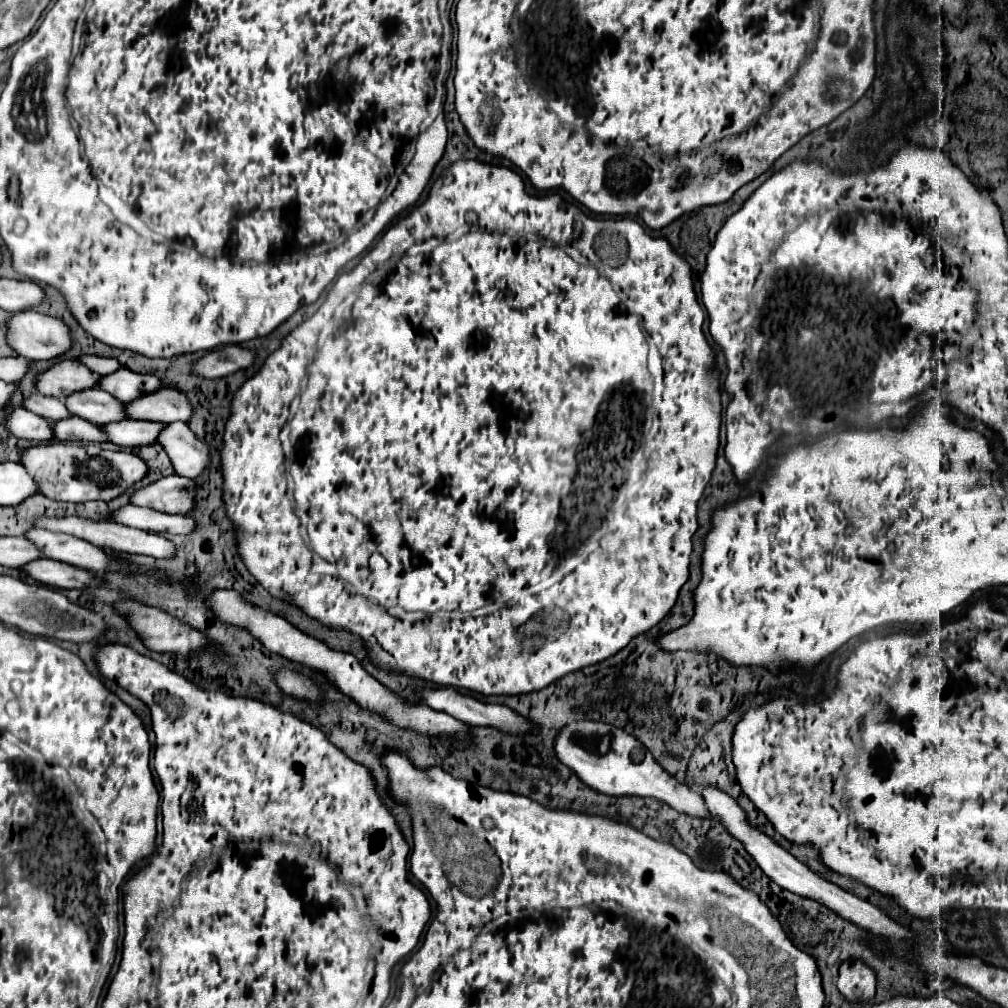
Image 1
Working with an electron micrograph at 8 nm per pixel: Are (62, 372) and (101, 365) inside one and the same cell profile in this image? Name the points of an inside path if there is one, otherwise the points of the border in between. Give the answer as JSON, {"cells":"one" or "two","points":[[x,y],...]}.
{"cells":"two","points":[[78,360],[80,362],[83,362],[87,367],[90,367],[91,371],[94,371],[97,375],[102,375],[102,377]]}

